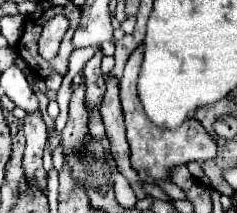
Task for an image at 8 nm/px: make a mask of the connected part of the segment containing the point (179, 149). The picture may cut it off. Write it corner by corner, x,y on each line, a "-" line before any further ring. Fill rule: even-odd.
139,46
131,54
131,58
125,66
125,74
119,82
119,88
121,88
119,98
121,98
123,116
125,116
127,142
131,148
131,164
137,170
143,184
159,184
159,180
171,180
171,170
175,170
177,166
187,166
189,162
205,162
205,160
215,158
217,144
195,118
185,120
177,130
159,130
157,126
153,126
149,122
149,118
145,118
143,106
141,106
141,102
137,98
137,90
135,90
137,74
141,68
141,58
143,58
143,46

